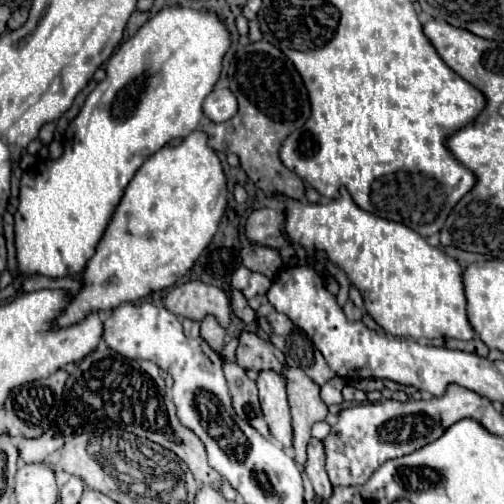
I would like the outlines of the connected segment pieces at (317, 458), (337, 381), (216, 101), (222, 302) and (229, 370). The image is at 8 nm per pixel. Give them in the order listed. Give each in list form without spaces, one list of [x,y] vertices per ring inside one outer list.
[[[311,438],[309,446],[307,446],[305,474],[311,480],[311,484],[315,488],[315,494],[321,496],[323,502],[325,502],[331,496],[333,486],[331,486],[331,482],[327,478],[327,472],[325,472],[325,450],[323,450],[321,440],[317,440],[317,438]]]
[[[336,375],[333,377],[333,380],[329,380],[329,382],[325,382],[321,386],[320,396],[327,406],[331,406],[331,404],[343,404],[341,388],[345,386],[345,382],[344,378]]]
[[[215,88],[203,102],[203,112],[213,122],[225,122],[237,112],[237,98],[229,88]]]
[[[191,280],[181,286],[175,286],[165,296],[165,308],[177,316],[185,316],[197,322],[207,314],[213,314],[225,328],[229,324],[229,312],[231,312],[225,292],[201,280]]]
[[[227,362],[225,364],[225,378],[227,378],[229,390],[231,390],[231,396],[233,396],[233,406],[235,406],[237,416],[247,420],[263,436],[269,436],[267,422],[261,414],[255,382],[247,378],[245,370],[241,366],[237,366],[237,362]]]

